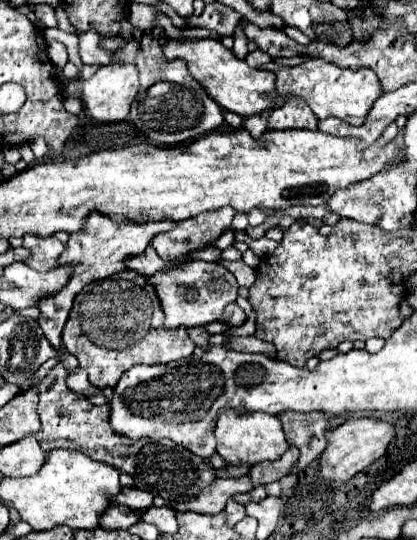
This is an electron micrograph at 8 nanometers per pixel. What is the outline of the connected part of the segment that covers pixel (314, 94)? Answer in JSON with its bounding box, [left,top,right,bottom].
[269,57,383,127]

